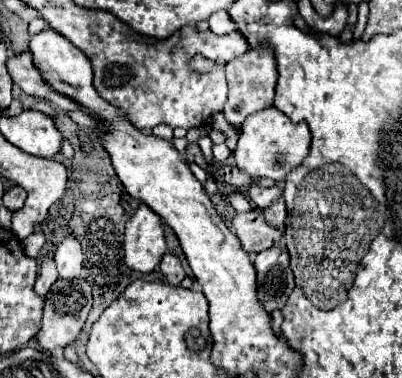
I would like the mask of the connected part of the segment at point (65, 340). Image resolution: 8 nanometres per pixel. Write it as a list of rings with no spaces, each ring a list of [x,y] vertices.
[[[82,277],[72,279],[72,281],[58,279],[52,285],[52,289],[48,291],[44,303],[46,305],[44,305],[42,329],[36,335],[38,341],[40,341],[40,347],[46,349],[46,351],[54,351],[54,349],[64,349],[64,347],[72,345],[76,341],[76,337],[80,335],[80,331],[86,323],[86,317],[92,309],[92,289],[90,289],[88,281],[82,279]]]

